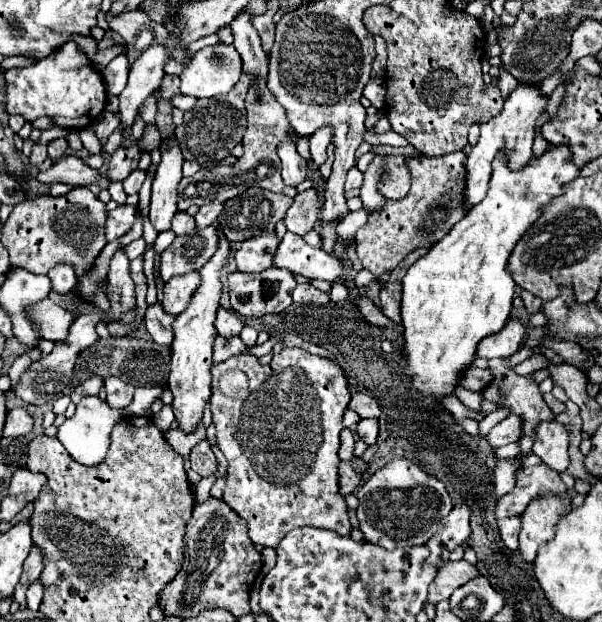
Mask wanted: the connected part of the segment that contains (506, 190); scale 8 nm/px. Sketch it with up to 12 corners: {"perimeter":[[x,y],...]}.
{"perimeter":[[493,160],[485,200],[403,278],[403,356],[441,398],[513,312],[509,256],[579,176]]}

